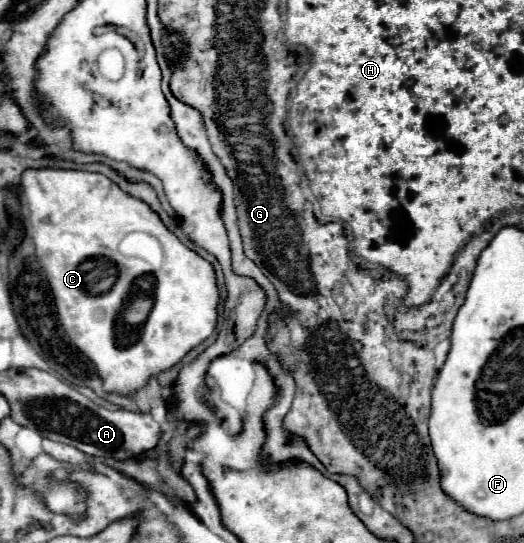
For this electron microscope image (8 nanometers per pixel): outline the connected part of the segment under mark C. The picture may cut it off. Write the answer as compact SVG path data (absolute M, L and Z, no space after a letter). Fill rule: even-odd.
M26 170L22 174L22 186L24 186L24 198L30 206L30 224L32 224L32 238L34 238L34 246L36 246L36 254L40 260L40 266L46 272L48 284L52 288L54 300L56 300L56 310L60 316L60 322L66 330L66 334L70 336L70 340L96 364L96 370L104 382L104 390L106 392L116 392L116 394L124 394L124 396L132 396L138 388L142 388L150 376L156 376L158 372L164 372L168 368L172 368L188 350L192 350L194 346L198 346L202 340L206 340L214 328L216 328L216 306L218 306L218 286L216 286L216 274L210 262L206 262L204 258L200 258L194 250L186 248L158 218L156 212L150 210L148 204L144 204L142 200L136 200L132 196L128 196L126 192L122 192L112 180L108 180L104 174L94 174L94 172L82 172L82 170ZM132 232L146 232L146 234L154 234L152 238L158 242L158 248L162 248L162 258L158 260L142 260L142 258L128 258L122 254L120 244L122 240L132 234ZM146 276L146 284L152 284L152 310L148 312L148 324L128 324L124 320L124 310L126 310L126 302L128 302L128 294L134 286L134 280Z

